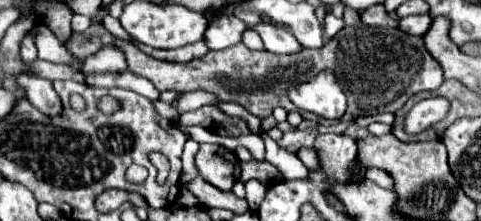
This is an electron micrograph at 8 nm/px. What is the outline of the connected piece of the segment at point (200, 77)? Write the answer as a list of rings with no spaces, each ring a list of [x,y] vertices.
[[[94,20],[92,26],[82,34],[72,34],[66,42],[72,52],[76,52],[78,58],[86,58],[104,46],[116,46],[124,52],[128,70],[148,78],[158,90],[172,90],[172,92],[194,92],[204,90],[218,100],[224,102],[238,102],[248,112],[252,112],[258,118],[272,116],[272,110],[276,106],[282,106],[284,110],[298,110],[292,106],[288,98],[288,88],[296,82],[308,82],[322,70],[334,70],[346,98],[348,108],[346,114],[340,118],[344,122],[354,120],[356,116],[374,116],[380,112],[396,112],[404,106],[404,102],[422,90],[436,90],[444,78],[440,74],[440,64],[424,50],[420,36],[404,34],[396,28],[370,28],[364,24],[356,26],[344,26],[330,42],[326,42],[318,50],[304,48],[300,54],[276,58],[276,54],[248,50],[244,44],[234,44],[220,52],[208,52],[202,58],[196,58],[186,64],[178,62],[162,62],[148,58],[144,52],[136,50],[126,40],[120,40],[112,36],[102,20]]]

